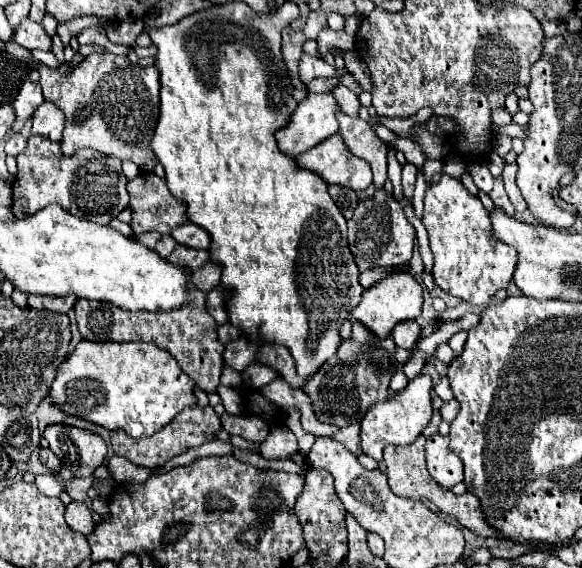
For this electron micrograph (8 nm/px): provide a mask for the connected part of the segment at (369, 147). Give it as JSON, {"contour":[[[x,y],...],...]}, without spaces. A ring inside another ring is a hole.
{"contour":[[[338,112],[338,124],[340,124],[340,136],[346,144],[346,148],[358,156],[364,158],[374,174],[374,186],[380,190],[386,182],[386,152],[388,146],[374,134],[368,122],[360,120],[358,116],[346,116],[344,112]]]}

